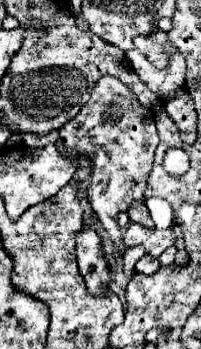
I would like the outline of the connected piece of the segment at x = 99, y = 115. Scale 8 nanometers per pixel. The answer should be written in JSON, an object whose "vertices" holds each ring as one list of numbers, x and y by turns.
{"vertices":[[103,76,95,84,85,108,81,108,81,112,71,122,67,122,59,134,59,140,65,148,77,150,79,154,85,154,93,160,89,202,103,228,119,248,119,254,123,254,123,234,119,232,117,214,127,212,135,200,145,200,145,186,151,174,155,148,159,144,153,112,143,108,131,88,121,84,121,80]]}

